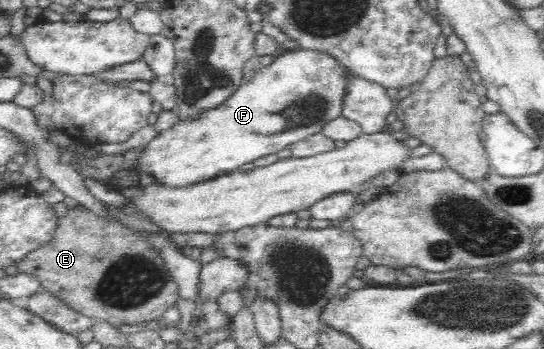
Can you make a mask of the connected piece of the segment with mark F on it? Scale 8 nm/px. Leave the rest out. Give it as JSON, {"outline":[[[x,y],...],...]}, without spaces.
{"outline":[[[300,48],[286,50],[286,54],[281,54],[261,68],[253,78],[244,80],[238,90],[218,108],[180,119],[171,129],[157,134],[146,145],[146,150],[132,169],[147,172],[162,185],[174,188],[196,185],[240,170],[242,165],[276,154],[311,134],[321,132],[325,123],[340,117],[349,74],[347,67],[330,53]]]}

